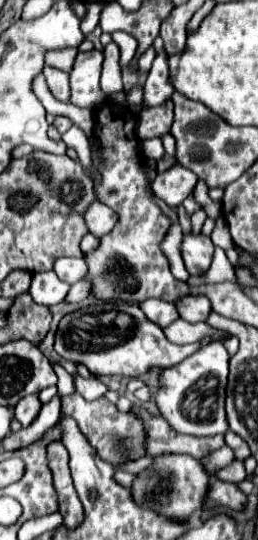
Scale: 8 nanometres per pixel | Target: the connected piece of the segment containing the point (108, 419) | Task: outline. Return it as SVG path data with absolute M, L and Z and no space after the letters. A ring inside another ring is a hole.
M77 392L69 394L69 396L63 396L61 414L77 420L79 430L85 434L87 442L95 448L99 458L103 458L103 462L111 464L115 470L119 470L125 462L139 460L139 458L143 458L147 454L147 446L145 446L147 428L145 428L143 420L135 412L121 412L117 408L117 404L111 404L107 398L87 402Z

